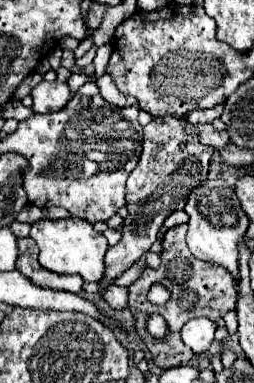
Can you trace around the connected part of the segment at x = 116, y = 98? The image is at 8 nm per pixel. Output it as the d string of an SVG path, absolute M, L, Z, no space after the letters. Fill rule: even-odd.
M104 74L96 84L98 84L98 88L100 88L100 96L102 96L104 100L108 100L110 104L116 104L118 107L138 104L138 100L134 100L134 98L130 98L130 96L124 96L122 92L118 92L118 88L114 86L114 82L110 80L108 74Z

